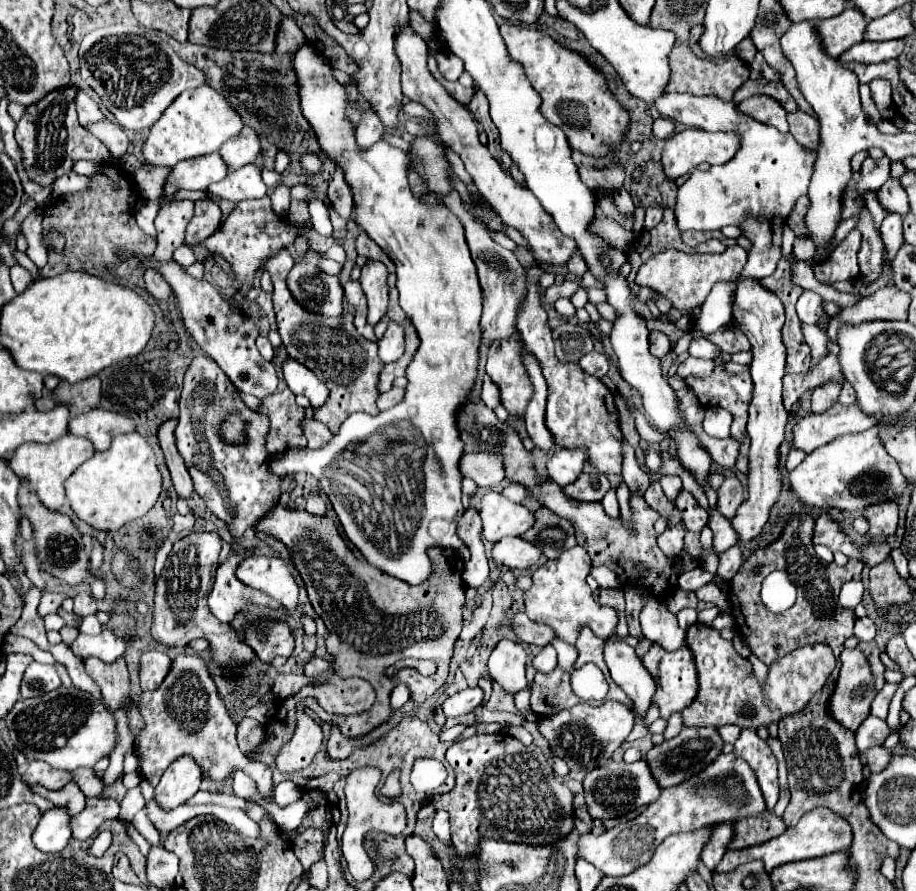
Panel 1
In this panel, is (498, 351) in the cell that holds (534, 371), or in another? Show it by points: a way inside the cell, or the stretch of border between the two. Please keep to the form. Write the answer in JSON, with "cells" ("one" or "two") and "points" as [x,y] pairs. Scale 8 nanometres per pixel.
{"cells":"two","points":[[525,350],[523,352],[523,362],[534,386],[534,394],[531,402],[529,402],[525,417]]}

